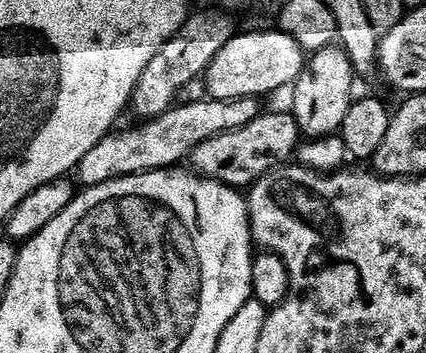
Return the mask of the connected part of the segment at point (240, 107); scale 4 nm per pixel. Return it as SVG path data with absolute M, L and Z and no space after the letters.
M242 97L232 101L191 101L188 105L176 104L165 115L151 121L139 123L136 129L124 133L112 131L81 159L77 176L83 187L109 183L118 177L128 177L138 173L148 173L158 169L170 169L186 162L194 149L201 147L205 139L213 139L225 131L233 131L253 123L261 112L261 101L257 97Z

